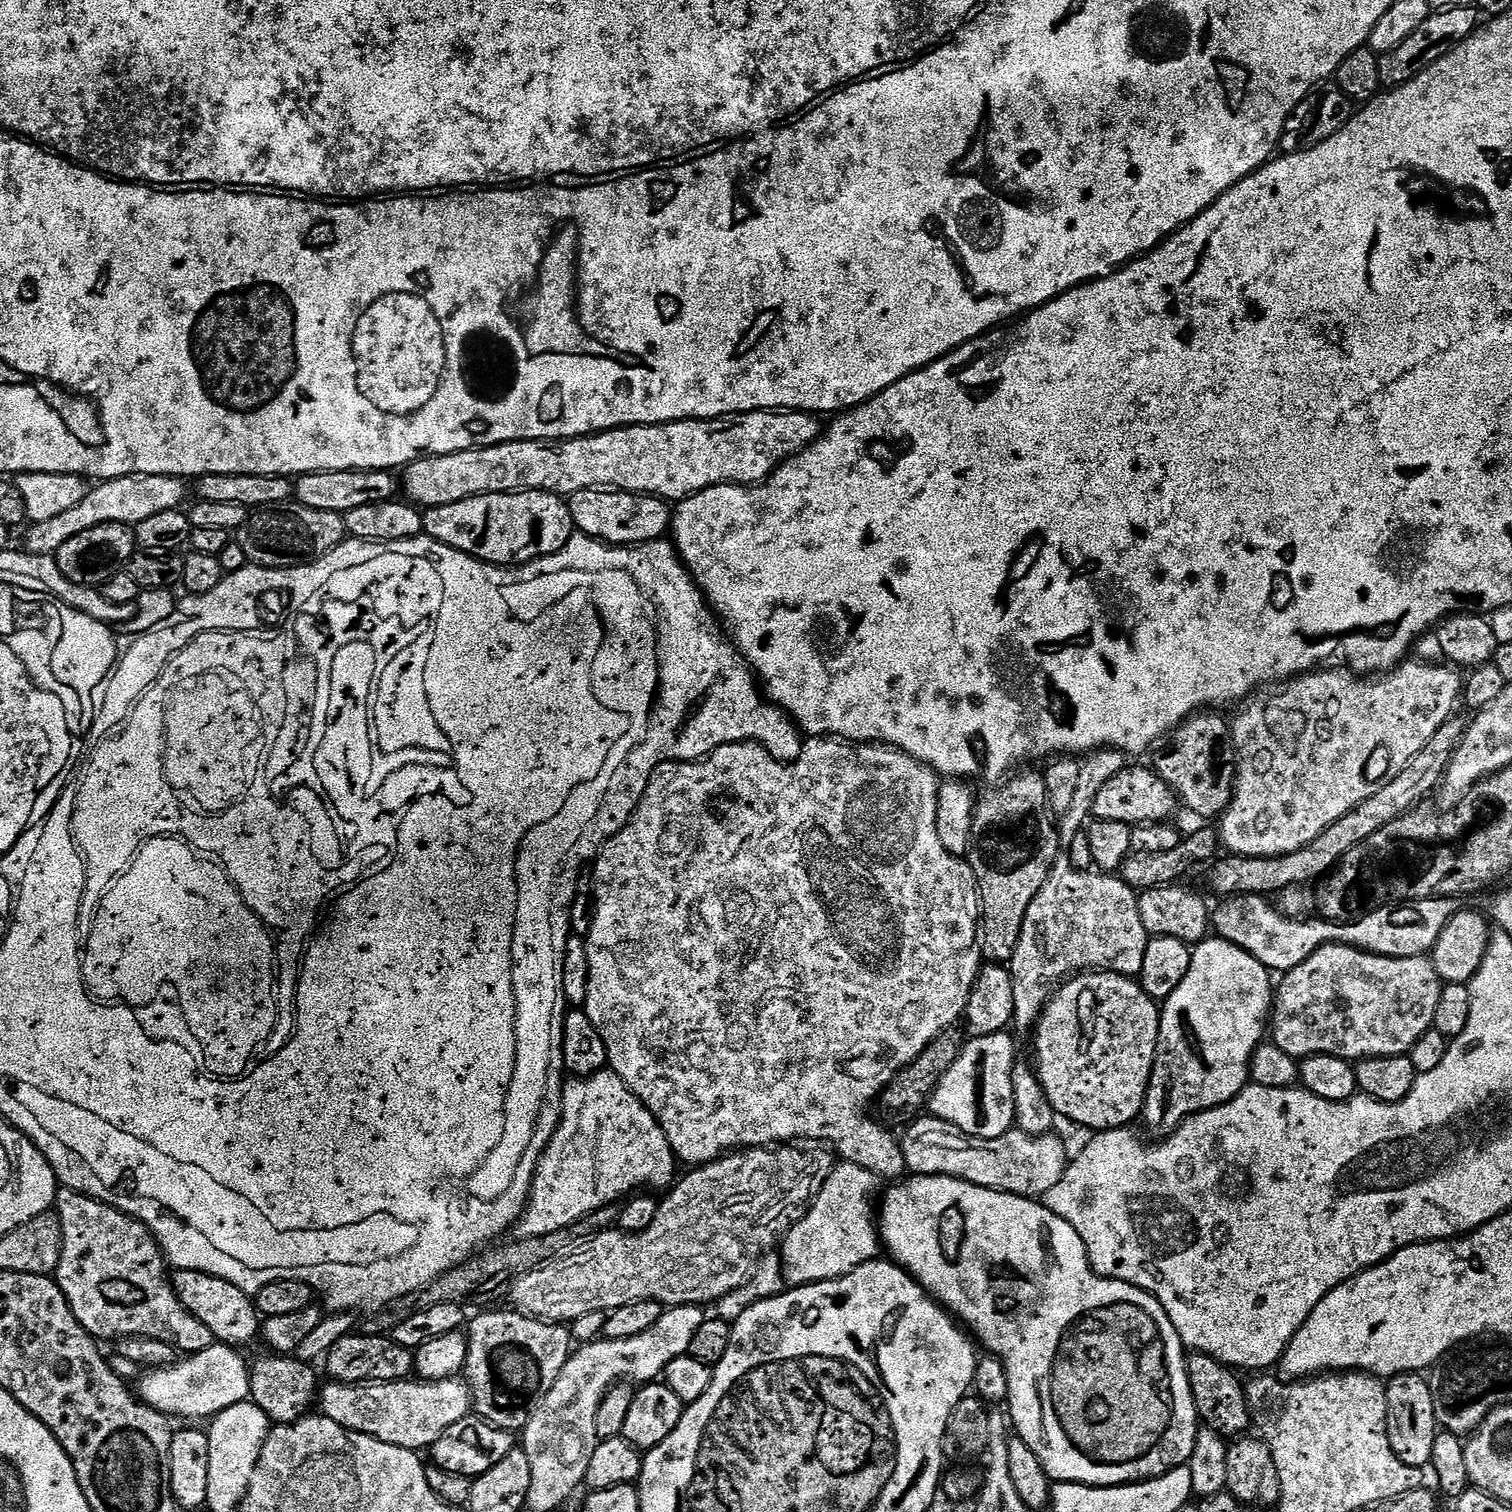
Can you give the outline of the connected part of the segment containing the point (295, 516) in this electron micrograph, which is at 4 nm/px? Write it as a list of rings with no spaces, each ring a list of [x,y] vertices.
[[[295,502],[249,511],[246,522],[234,533],[234,541],[242,548],[247,563],[262,568],[297,568],[299,564],[311,564],[343,544],[345,539],[341,513],[310,510]]]

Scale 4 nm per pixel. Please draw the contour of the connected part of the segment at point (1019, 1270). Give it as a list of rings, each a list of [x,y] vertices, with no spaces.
[[[912,1174],[889,1188],[892,1189],[885,1194],[884,1205],[878,1208],[878,1231],[887,1255],[901,1268],[906,1268],[933,1300],[943,1305],[981,1345],[984,1343],[988,1347],[985,1349],[989,1353],[1000,1357],[1006,1366],[1006,1378],[1010,1378],[1006,1412],[1011,1427],[1015,1435],[1020,1436],[1022,1442],[1034,1450],[1034,1454],[1038,1454],[1038,1462],[1042,1462],[1046,1474],[1053,1481],[1090,1484],[1093,1488],[1115,1488],[1122,1484],[1151,1480],[1172,1468],[1187,1465],[1188,1459],[1194,1454],[1194,1442],[1202,1421],[1196,1414],[1194,1394],[1190,1390],[1188,1356],[1184,1343],[1178,1330],[1174,1330],[1174,1322],[1170,1322],[1166,1310],[1162,1310],[1156,1297],[1125,1280],[1108,1280],[1105,1276],[1096,1275],[1088,1261],[1086,1246],[1082,1246],[1082,1238],[1078,1238],[1078,1230],[1074,1230],[1070,1222],[1054,1214],[1039,1199],[1015,1196],[986,1186],[974,1186],[974,1182],[966,1182],[957,1176]]]

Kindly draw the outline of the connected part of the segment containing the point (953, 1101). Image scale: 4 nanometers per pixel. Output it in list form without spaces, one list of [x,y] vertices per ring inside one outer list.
[[[1003,1031],[998,1034],[974,1036],[965,1043],[958,1058],[952,1063],[950,1070],[946,1070],[946,1074],[942,1074],[942,1078],[934,1090],[930,1101],[931,1115],[958,1126],[958,1130],[962,1130],[966,1134],[977,1136],[983,1140],[1002,1138],[1002,1134],[1013,1131],[1016,1122],[1016,1107],[1014,1106],[1012,1074],[1016,1070],[1018,1057],[1016,1057],[1016,1044],[1008,1035],[1007,1031]]]

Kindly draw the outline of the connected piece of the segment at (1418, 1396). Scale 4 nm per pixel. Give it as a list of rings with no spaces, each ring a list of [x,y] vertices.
[[[1414,1372],[1391,1377],[1386,1384],[1386,1414],[1388,1437],[1394,1454],[1398,1454],[1398,1458],[1406,1462],[1406,1466],[1427,1469],[1432,1462],[1434,1438],[1438,1431],[1434,1414],[1434,1394],[1430,1394],[1427,1379]]]

